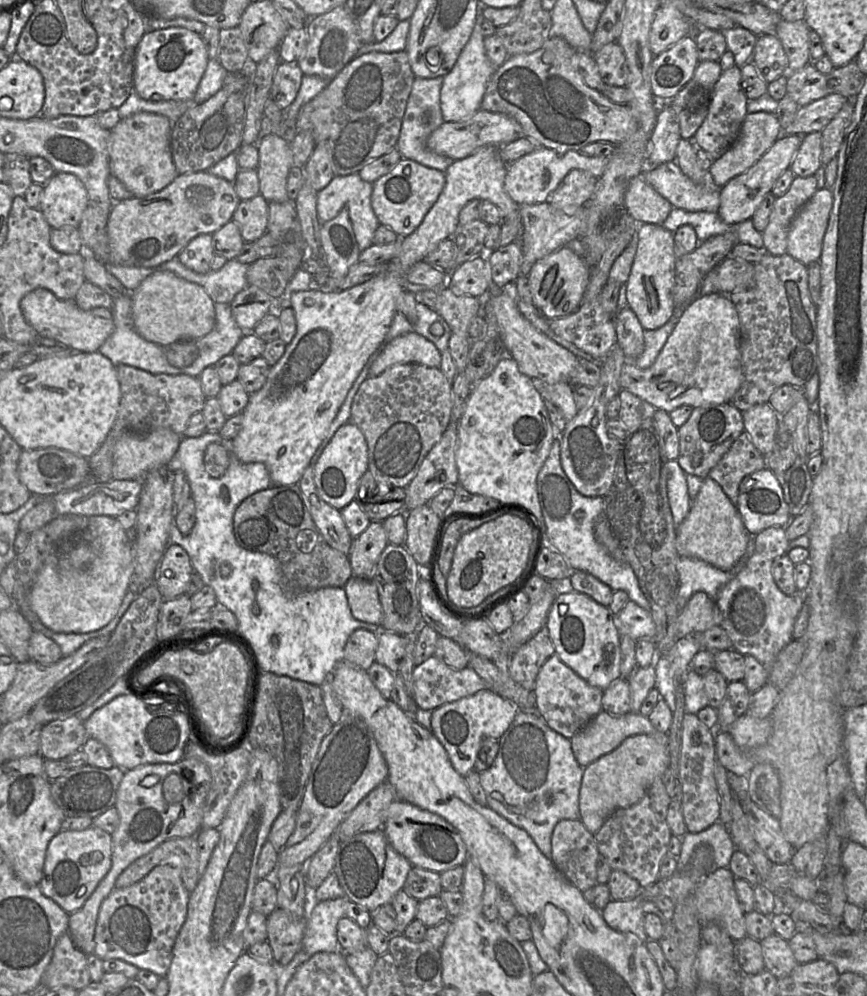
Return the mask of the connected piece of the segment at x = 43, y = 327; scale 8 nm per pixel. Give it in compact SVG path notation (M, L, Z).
M42 287L27 293L20 301L20 308L27 323L39 336L56 340L80 352L98 351L115 329L110 309L97 307L82 310L74 300L59 299Z

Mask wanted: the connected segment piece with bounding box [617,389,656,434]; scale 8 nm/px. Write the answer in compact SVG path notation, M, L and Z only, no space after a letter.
M621 389L617 397L620 400L618 420L624 424L628 434L633 432L645 420L651 419L656 411L650 403L626 389Z

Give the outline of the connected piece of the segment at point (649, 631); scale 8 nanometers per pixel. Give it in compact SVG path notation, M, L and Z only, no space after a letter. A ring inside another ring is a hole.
M629 600L616 617L616 628L621 635L627 635L635 641L654 640L657 634L651 612Z

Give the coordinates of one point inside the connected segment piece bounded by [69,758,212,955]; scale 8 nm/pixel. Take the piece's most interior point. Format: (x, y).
(155, 802)

